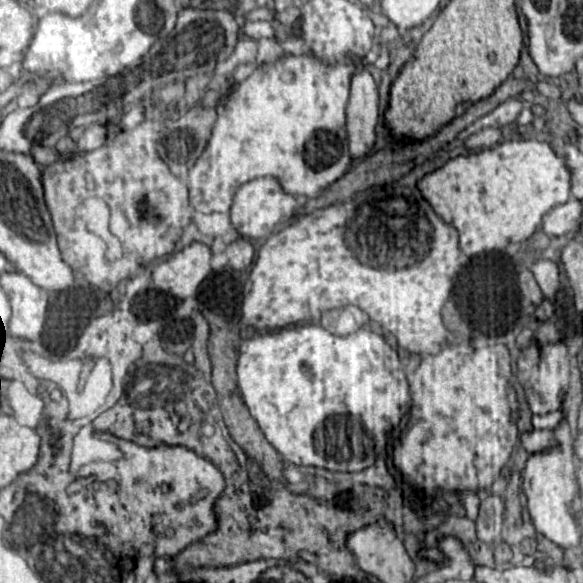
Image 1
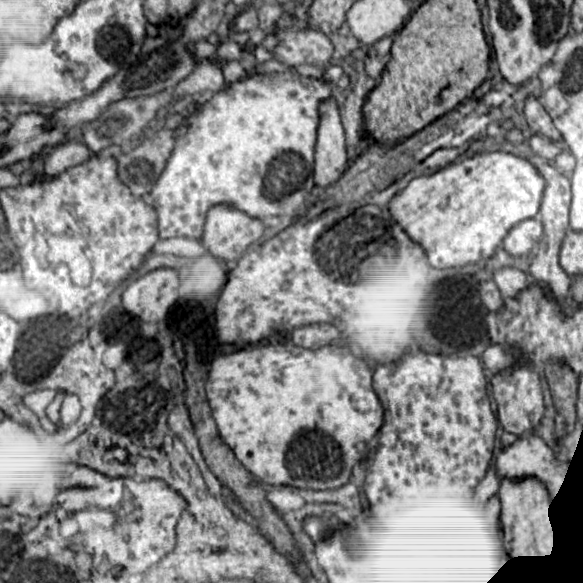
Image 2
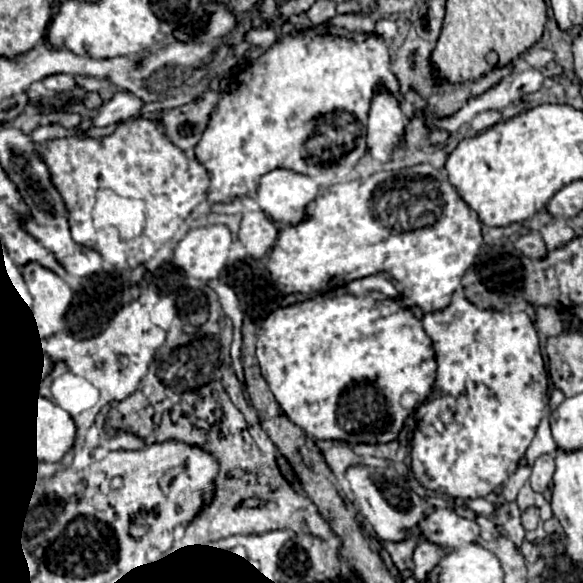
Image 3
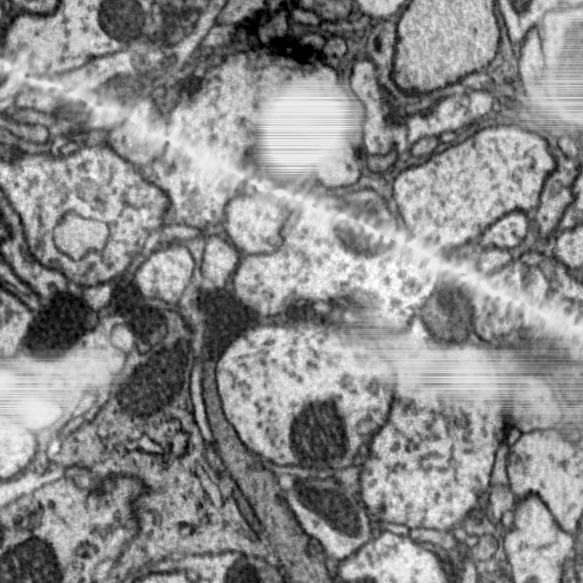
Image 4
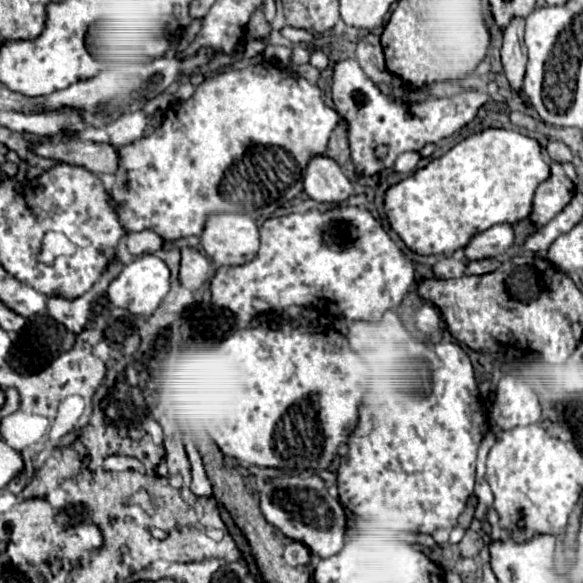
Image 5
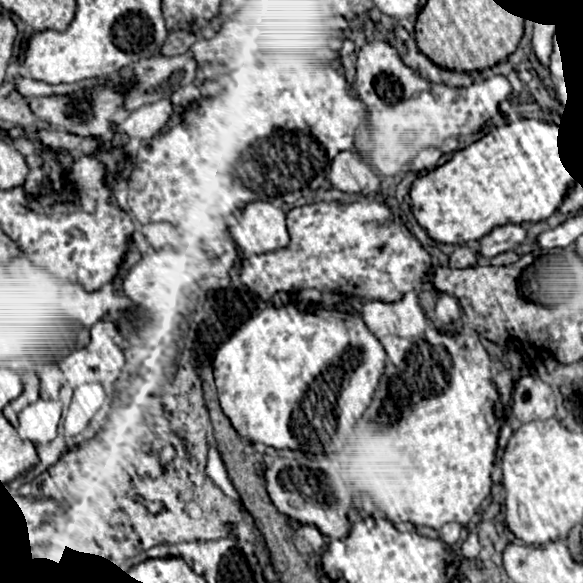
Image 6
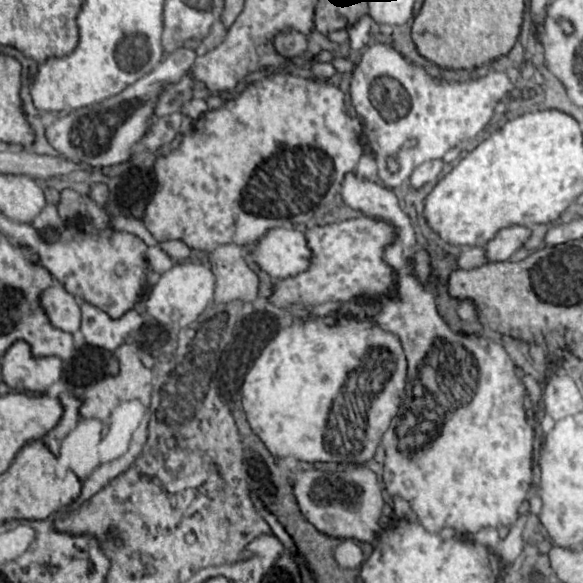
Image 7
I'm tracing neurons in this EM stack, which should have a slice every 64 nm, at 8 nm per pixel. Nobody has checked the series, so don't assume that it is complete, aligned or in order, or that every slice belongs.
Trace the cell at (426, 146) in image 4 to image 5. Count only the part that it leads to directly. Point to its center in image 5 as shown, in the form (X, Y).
(405, 163)

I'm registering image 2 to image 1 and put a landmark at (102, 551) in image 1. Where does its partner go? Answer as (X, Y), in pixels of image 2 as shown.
(76, 574)

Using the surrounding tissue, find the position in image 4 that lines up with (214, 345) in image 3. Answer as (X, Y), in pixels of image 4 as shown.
(171, 366)

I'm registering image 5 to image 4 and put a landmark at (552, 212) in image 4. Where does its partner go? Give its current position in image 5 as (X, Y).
(541, 216)

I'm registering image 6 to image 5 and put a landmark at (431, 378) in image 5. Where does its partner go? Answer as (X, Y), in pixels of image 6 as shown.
(448, 368)

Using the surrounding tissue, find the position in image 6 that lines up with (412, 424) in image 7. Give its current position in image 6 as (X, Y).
(383, 417)

